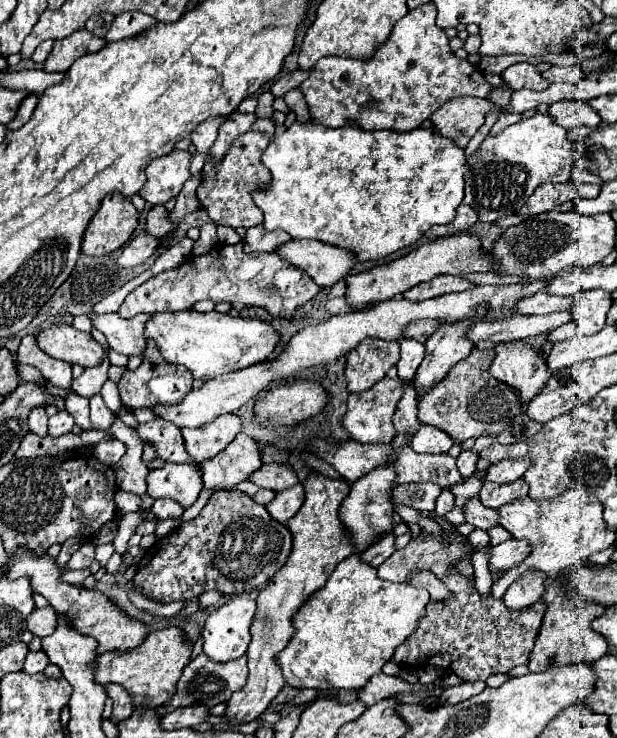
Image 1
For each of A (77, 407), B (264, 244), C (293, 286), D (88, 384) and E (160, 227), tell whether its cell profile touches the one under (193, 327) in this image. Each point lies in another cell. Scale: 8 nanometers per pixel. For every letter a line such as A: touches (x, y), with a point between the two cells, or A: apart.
A: apart
B: apart
C: touches (172, 311)
D: apart
E: apart

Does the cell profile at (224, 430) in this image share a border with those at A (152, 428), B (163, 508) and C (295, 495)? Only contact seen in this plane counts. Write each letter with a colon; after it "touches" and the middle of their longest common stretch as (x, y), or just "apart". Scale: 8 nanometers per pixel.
A: touches (185, 448)
B: apart
C: apart

